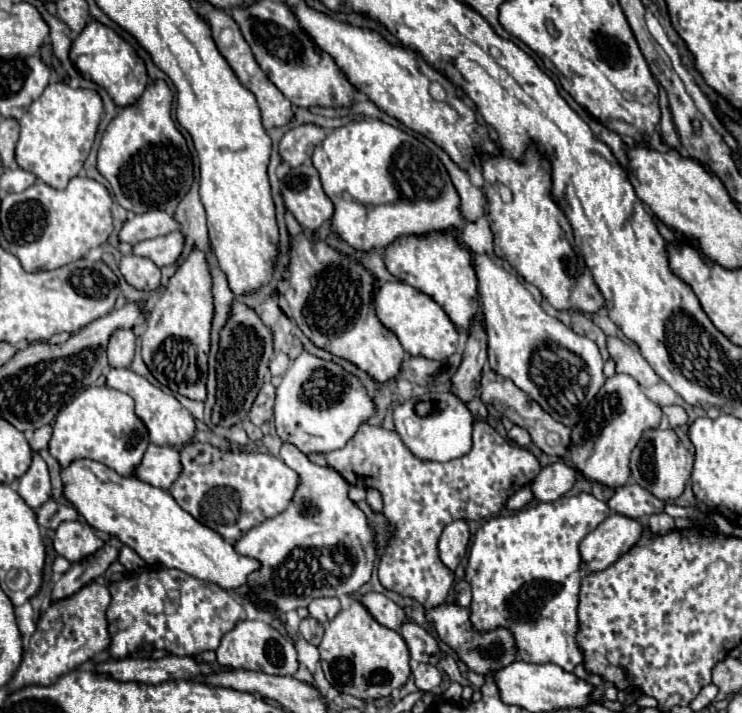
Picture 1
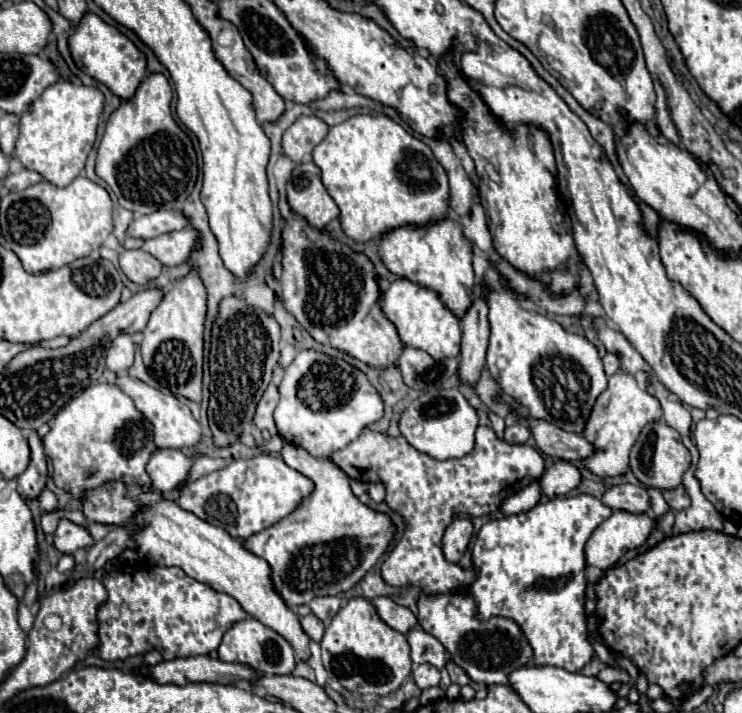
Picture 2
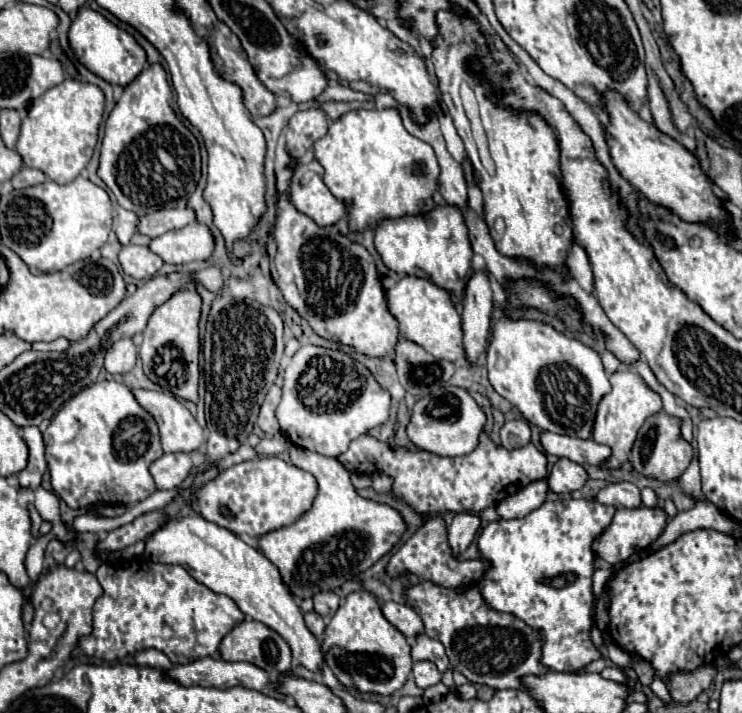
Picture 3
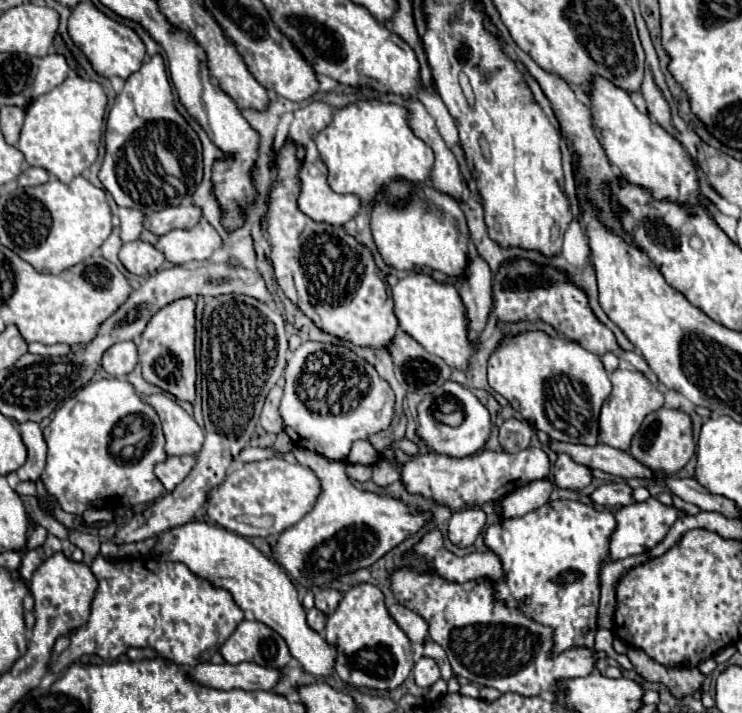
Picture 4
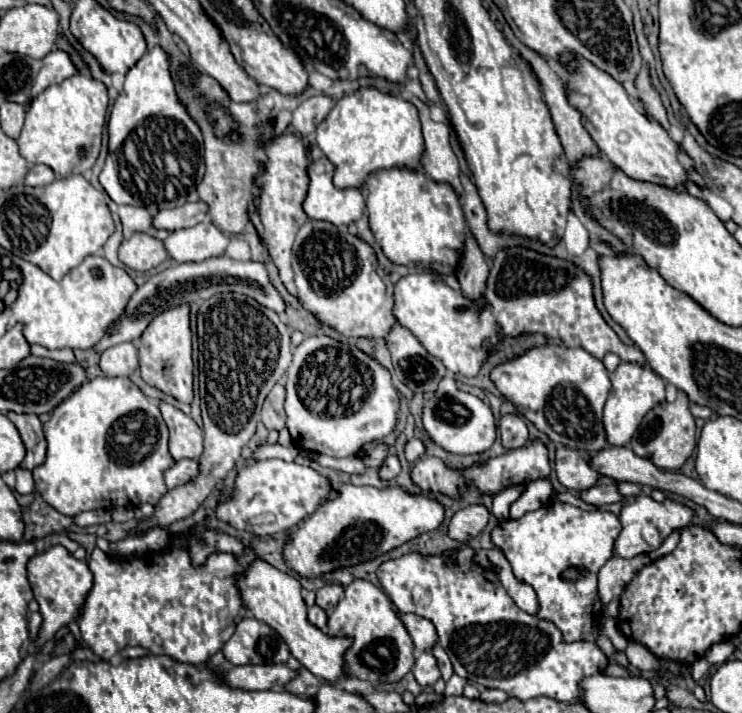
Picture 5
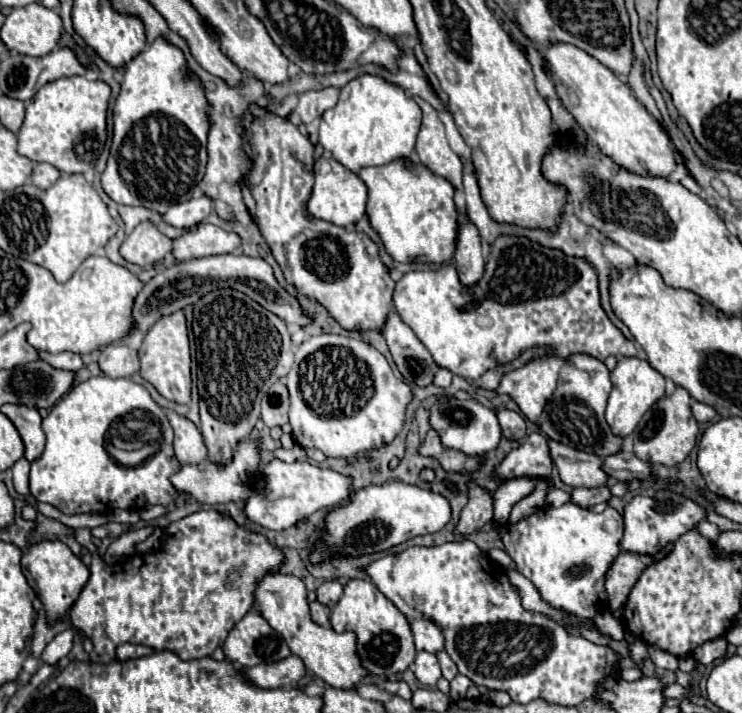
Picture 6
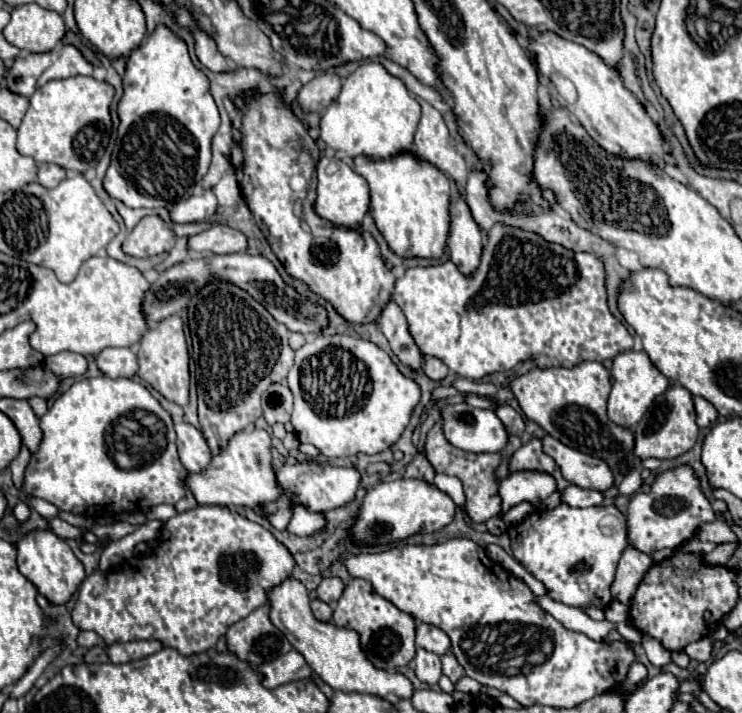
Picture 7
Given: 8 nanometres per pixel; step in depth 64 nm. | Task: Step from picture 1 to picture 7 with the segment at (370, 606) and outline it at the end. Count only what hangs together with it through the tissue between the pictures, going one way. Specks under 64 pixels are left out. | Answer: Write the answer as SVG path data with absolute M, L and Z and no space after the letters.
M422 622L416 624L416 646L434 654L450 652L448 636L440 628L434 628L432 624L422 624Z

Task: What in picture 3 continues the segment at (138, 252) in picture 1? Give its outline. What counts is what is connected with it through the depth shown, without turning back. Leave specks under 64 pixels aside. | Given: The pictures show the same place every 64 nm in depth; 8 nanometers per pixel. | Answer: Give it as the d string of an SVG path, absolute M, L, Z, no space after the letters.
M188 224L182 230L154 238L148 248L166 264L188 264L192 260L208 258L212 254L214 240L204 224Z

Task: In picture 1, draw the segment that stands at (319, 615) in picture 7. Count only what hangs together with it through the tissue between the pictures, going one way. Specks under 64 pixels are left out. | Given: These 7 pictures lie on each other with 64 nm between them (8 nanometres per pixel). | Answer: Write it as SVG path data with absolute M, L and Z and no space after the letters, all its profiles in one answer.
M308 616L308 618L304 618L304 620L300 622L300 632L302 632L302 636L304 636L310 644L318 646L320 640L322 640L324 628L322 628L322 624L318 624L318 620L314 620L314 618Z

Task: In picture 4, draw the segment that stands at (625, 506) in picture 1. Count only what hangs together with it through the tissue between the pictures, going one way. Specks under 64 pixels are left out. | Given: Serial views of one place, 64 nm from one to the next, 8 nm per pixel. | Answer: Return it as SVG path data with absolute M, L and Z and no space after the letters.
M626 482L602 484L590 494L590 500L600 506L628 506L628 504L634 504L632 492L634 490Z

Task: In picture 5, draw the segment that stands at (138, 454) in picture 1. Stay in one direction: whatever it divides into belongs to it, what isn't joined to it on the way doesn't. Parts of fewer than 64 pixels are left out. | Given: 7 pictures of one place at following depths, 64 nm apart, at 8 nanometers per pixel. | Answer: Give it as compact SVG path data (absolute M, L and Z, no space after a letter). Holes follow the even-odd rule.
M102 376L84 382L72 396L68 396L52 412L50 420L44 424L44 436L48 442L48 454L46 454L46 462L34 468L32 472L36 490L50 506L54 506L58 512L66 516L78 516L80 512L96 510L96 508L114 510L118 506L136 508L142 502L156 504L168 492L162 474L166 468L170 468L170 464L174 464L174 458L168 452L166 424L160 416L156 402L146 398L130 378ZM108 440L114 440L114 444L118 446L108 446ZM132 444L140 444L140 446L152 444L152 450L138 462L120 456Z

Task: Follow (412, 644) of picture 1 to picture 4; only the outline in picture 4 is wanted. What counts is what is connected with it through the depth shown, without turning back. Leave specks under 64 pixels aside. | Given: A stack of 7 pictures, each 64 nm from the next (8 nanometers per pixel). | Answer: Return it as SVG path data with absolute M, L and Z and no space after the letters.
M426 640L424 642L424 648L422 648L422 656L428 656L428 658L434 658L440 666L440 672L442 672L442 678L444 680L450 680L452 678L452 668L450 668L450 662L446 658L446 652L442 650L440 644L432 642L432 640Z

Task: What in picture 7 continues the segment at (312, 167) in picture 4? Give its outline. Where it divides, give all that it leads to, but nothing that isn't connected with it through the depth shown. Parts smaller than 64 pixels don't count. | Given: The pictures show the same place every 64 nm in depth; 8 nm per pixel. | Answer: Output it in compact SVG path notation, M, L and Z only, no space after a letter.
M322 156L318 160L318 188L316 188L316 200L314 200L314 212L322 216L324 220L332 222L334 226L346 226L346 228L358 228L364 214L368 212L370 194L366 180L356 174L346 162L340 158L326 158Z

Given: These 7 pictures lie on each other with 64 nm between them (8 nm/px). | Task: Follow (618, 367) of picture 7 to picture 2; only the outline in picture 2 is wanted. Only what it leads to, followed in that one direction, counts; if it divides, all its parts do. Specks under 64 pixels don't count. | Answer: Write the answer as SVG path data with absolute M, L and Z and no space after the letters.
M618 370L614 376L608 378L608 388L598 396L598 400L590 412L590 418L586 420L582 436L598 452L584 458L582 464L586 466L586 470L590 470L592 474L596 474L600 478L624 476L628 472L628 454L630 454L634 442L638 440L638 434L642 432L642 428L646 424L656 422L660 418L662 418L660 402L654 396L650 396L644 388L640 388L640 384L636 382L634 376Z

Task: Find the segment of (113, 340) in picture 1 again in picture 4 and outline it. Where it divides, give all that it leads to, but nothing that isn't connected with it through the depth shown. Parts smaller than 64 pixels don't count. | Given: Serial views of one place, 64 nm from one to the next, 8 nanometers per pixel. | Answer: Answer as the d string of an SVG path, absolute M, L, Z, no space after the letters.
M118 342L110 346L102 358L102 368L116 378L130 374L136 364L138 364L138 354L134 342Z

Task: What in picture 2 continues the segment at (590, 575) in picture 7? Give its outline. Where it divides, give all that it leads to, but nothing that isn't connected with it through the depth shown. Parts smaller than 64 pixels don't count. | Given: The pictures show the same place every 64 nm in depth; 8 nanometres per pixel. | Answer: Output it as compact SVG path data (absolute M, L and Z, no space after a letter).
M590 494L562 496L536 504L528 512L504 516L500 520L486 522L476 534L472 548L472 566L478 572L472 582L472 594L476 602L476 616L480 622L492 616L502 616L516 622L532 646L534 664L552 664L568 672L578 672L594 656L590 642L586 640L586 616L584 616L584 590L586 590L586 558L584 544L598 524L602 524L612 510Z

